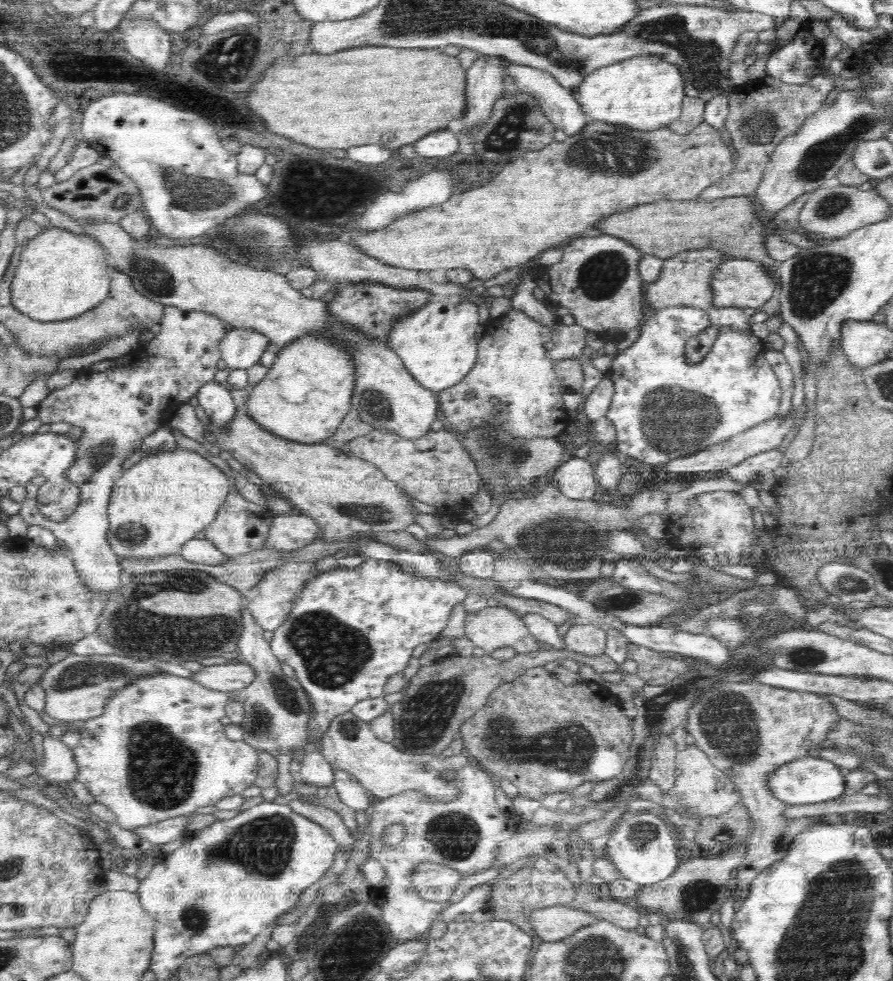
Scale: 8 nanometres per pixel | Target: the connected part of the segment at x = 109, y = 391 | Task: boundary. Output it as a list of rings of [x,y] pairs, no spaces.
[[[166,305],[164,308],[164,316],[162,316],[162,322],[160,322],[161,331],[157,334],[144,348],[144,352],[133,351],[136,354],[136,358],[140,358],[140,364],[130,364],[126,366],[126,355],[104,360],[102,362],[96,362],[89,367],[84,368],[78,373],[78,376],[71,382],[68,386],[63,386],[61,389],[56,389],[50,391],[49,394],[40,401],[36,409],[38,412],[38,419],[45,424],[53,424],[64,422],[72,425],[72,427],[78,427],[84,430],[82,437],[78,440],[79,442],[79,454],[77,455],[77,460],[75,464],[66,470],[65,477],[54,477],[51,479],[46,479],[42,476],[35,477],[25,488],[27,491],[26,498],[21,504],[21,509],[19,510],[19,515],[22,516],[22,520],[34,526],[43,526],[48,528],[54,534],[57,539],[63,540],[65,542],[65,551],[70,554],[71,558],[74,560],[74,565],[76,566],[77,575],[81,578],[85,587],[92,592],[99,592],[99,594],[111,594],[112,592],[118,592],[122,586],[125,585],[128,577],[125,575],[124,570],[120,567],[119,557],[112,551],[109,542],[107,541],[107,532],[109,529],[109,516],[107,511],[107,506],[110,501],[110,496],[112,495],[112,490],[124,470],[122,469],[123,463],[126,459],[130,458],[136,450],[139,450],[140,444],[144,442],[144,437],[150,437],[166,424],[167,418],[174,412],[174,410],[182,404],[187,404],[194,395],[197,394],[198,390],[203,384],[210,382],[215,378],[218,368],[216,367],[216,362],[220,360],[221,354],[219,351],[220,339],[226,334],[225,323],[220,320],[217,316],[213,314],[208,314],[206,312],[196,312],[195,310],[182,310],[176,306]]]

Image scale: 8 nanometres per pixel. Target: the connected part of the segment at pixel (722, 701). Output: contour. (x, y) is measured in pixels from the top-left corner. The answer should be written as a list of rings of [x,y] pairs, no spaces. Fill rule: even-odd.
[[[716,682],[706,685],[698,694],[696,704],[687,712],[687,725],[685,728],[694,738],[696,745],[702,752],[709,756],[712,764],[721,770],[736,786],[741,794],[741,803],[752,820],[754,831],[746,838],[746,856],[736,872],[736,903],[743,902],[748,897],[750,884],[756,876],[764,872],[775,862],[786,856],[793,838],[806,828],[820,822],[820,818],[794,818],[787,820],[783,812],[788,807],[781,800],[772,796],[768,790],[767,782],[769,774],[778,766],[788,764],[802,756],[808,756],[808,750],[819,744],[826,737],[831,736],[833,724],[840,718],[838,711],[832,703],[826,701],[823,696],[813,692],[802,692],[776,688],[766,684],[750,682]]]

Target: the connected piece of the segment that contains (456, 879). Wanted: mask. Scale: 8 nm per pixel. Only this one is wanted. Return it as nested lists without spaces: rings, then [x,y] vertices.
[[[423,862],[412,871],[411,881],[420,898],[432,902],[445,902],[456,890],[463,874],[442,863]]]

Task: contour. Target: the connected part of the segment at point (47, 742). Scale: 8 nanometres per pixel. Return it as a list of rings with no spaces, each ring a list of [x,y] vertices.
[[[46,735],[43,738],[44,759],[36,767],[39,782],[65,786],[67,781],[73,780],[78,772],[74,762],[72,749],[60,739]]]

